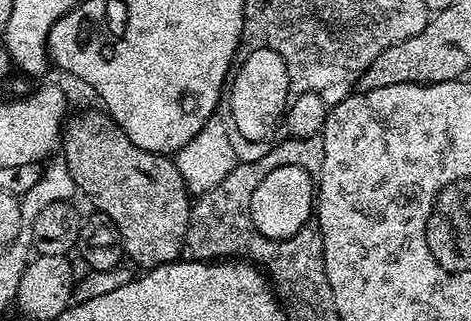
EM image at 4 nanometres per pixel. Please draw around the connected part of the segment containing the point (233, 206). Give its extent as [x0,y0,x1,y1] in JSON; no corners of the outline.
[185,137,299,296]

